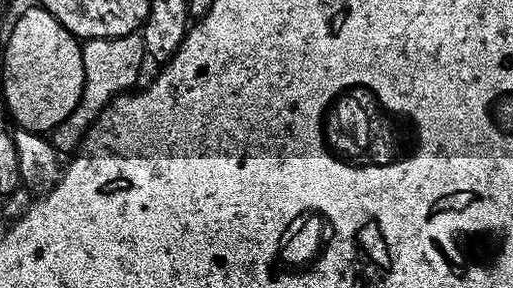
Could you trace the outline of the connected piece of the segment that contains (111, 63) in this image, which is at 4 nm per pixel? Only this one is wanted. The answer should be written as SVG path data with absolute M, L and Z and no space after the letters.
M139 33L118 36L117 38L89 38L83 43L82 68L84 69L84 83L82 84L82 96L78 100L74 112L70 112L70 116L66 116L66 120L62 120L62 124L58 124L50 132L50 141L52 145L56 147L57 151L75 151L80 141L84 138L84 133L94 124L96 117L100 115L117 96L129 93L129 91L137 85L135 82L140 78L140 69L143 68L144 62L146 63L144 39Z

